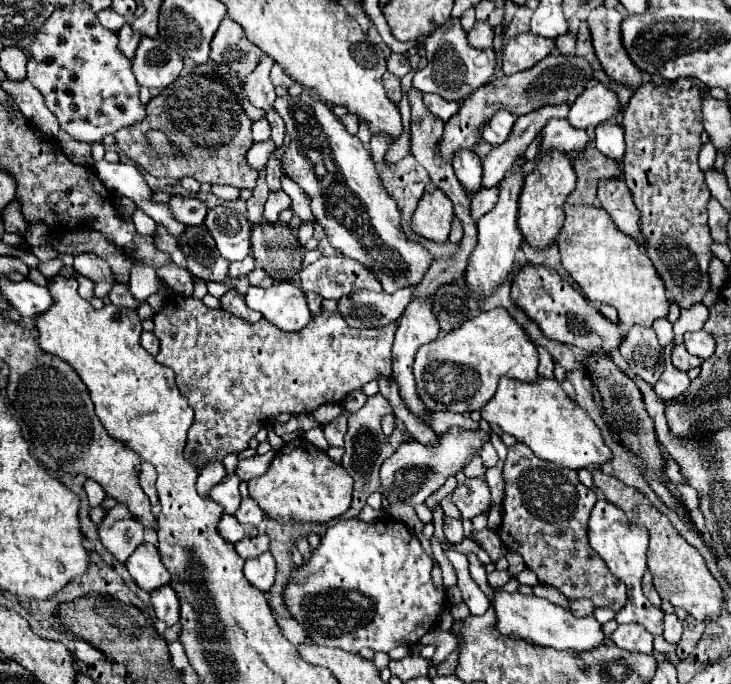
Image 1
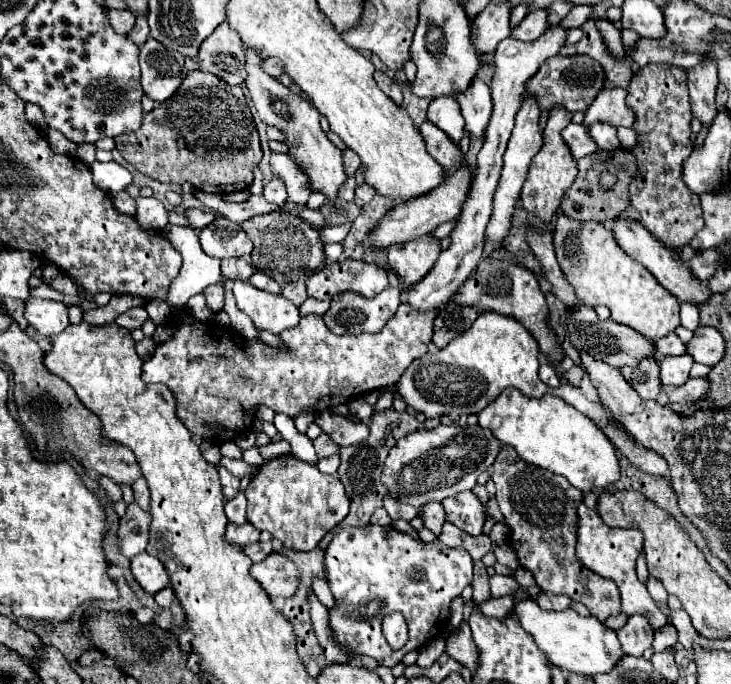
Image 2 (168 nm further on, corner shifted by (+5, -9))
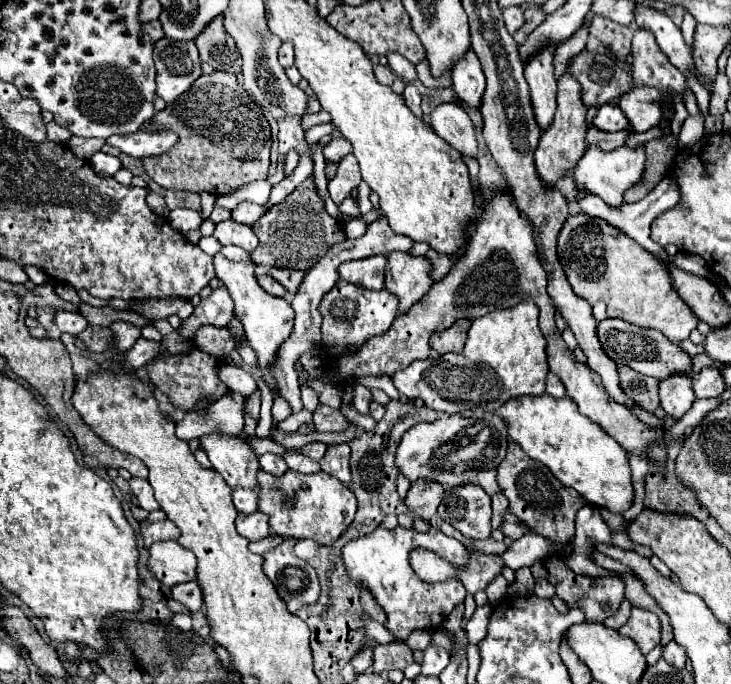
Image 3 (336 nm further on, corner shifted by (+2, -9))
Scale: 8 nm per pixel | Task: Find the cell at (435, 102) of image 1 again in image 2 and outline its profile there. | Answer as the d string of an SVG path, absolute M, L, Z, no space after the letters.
M454 96L434 98L426 110L426 118L438 126L442 132L446 132L454 142L462 138L464 132L464 118L460 114L460 106Z

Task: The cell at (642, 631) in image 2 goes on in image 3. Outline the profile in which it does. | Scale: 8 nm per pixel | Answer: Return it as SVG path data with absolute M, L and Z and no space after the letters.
M633 608L631 618L617 630L621 636L631 638L637 642L641 652L647 656L661 640L661 624L657 614L645 608Z

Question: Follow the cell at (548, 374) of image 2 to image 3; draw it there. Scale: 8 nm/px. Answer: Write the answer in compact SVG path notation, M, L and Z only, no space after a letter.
M553 372L547 374L547 390L545 392L549 396L553 396L553 398L563 398L565 396L565 386L563 386L563 382Z

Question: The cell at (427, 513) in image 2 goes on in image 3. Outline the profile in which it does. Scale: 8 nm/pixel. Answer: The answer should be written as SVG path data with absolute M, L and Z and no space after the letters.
M419 478L411 484L407 498L405 498L405 504L407 504L407 508L411 508L411 512L419 514L425 520L431 520L433 514L437 512L437 506L439 506L443 492L445 490L439 482Z

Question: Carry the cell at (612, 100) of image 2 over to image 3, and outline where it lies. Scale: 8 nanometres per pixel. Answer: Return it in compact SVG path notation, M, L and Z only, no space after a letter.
M641 86L623 94L619 98L619 106L627 114L635 132L647 132L669 118L667 112L663 112L663 100L667 100L667 96L663 96L659 88Z

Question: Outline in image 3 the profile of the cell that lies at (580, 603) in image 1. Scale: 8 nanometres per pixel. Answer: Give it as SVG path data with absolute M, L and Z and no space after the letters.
M545 578L535 580L535 588L533 588L533 592L535 592L539 598L551 598L551 596L555 594L555 590L551 588L551 584L549 584Z

